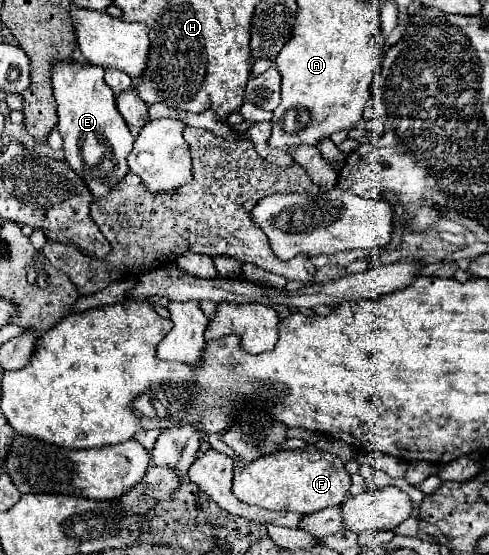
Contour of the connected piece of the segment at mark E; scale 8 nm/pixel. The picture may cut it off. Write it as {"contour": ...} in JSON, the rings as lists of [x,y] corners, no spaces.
{"contour":[[[53,60],[53,96],[57,102],[57,128],[63,136],[67,164],[83,176],[95,198],[105,196],[129,172],[127,154],[133,148],[133,136],[117,112],[115,94],[103,80],[103,68],[81,64],[77,60]]]}

